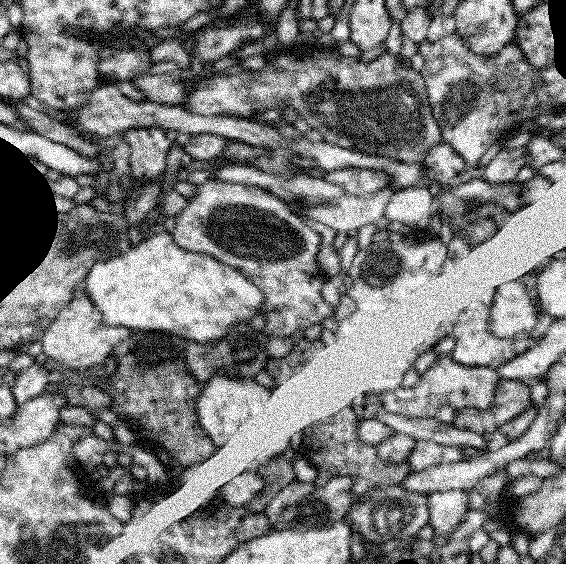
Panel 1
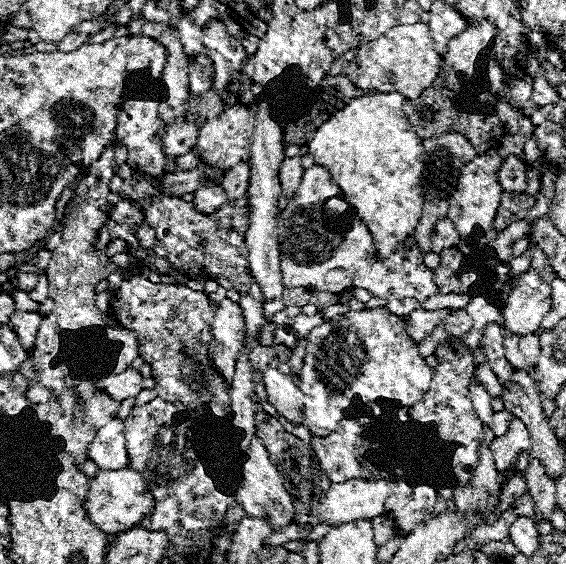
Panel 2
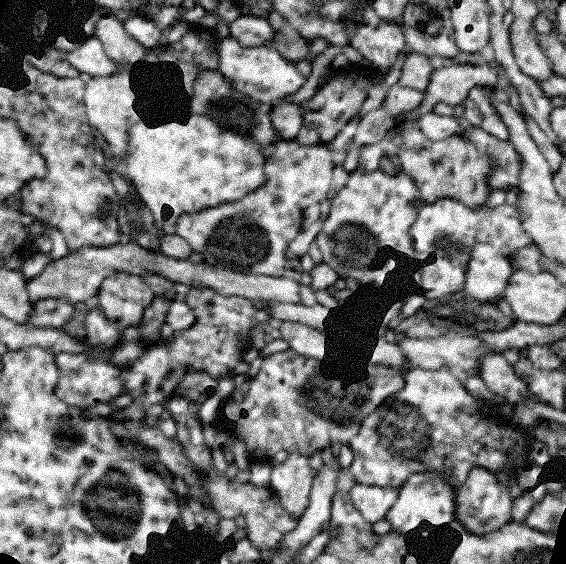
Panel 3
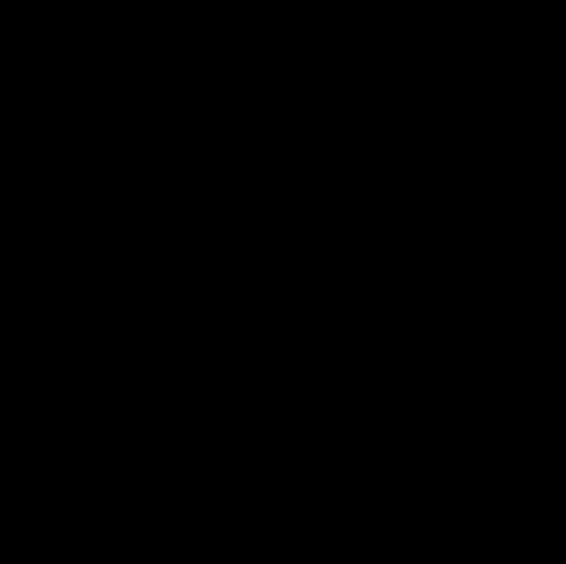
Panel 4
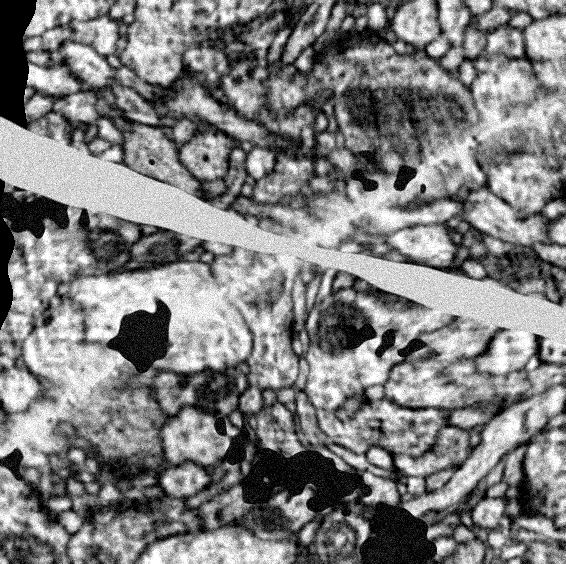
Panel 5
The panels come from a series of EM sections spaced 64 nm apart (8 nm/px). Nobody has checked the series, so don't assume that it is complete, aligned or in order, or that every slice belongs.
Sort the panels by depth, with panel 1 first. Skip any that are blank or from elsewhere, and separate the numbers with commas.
1, 5, 3, 2

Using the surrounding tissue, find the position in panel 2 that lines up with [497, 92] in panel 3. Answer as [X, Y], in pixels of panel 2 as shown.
[527, 449]

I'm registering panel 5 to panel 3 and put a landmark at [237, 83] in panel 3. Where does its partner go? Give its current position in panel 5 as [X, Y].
[195, 418]

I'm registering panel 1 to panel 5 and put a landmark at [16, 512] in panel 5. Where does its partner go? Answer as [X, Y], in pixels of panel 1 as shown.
[68, 498]

